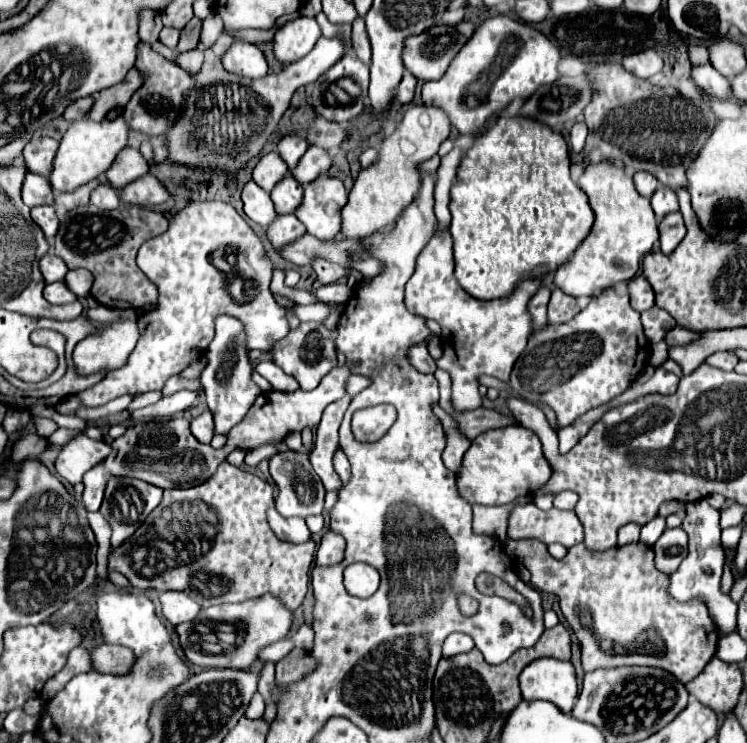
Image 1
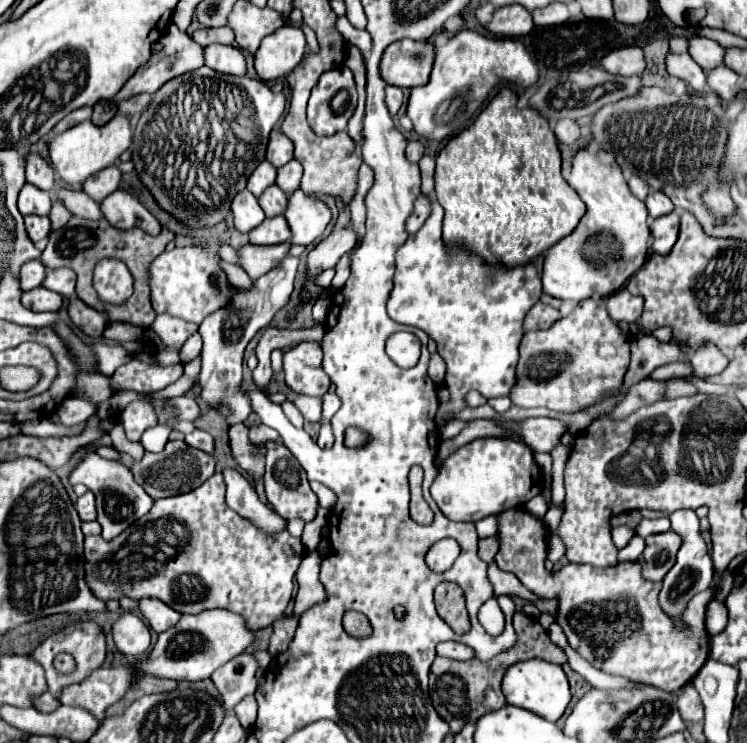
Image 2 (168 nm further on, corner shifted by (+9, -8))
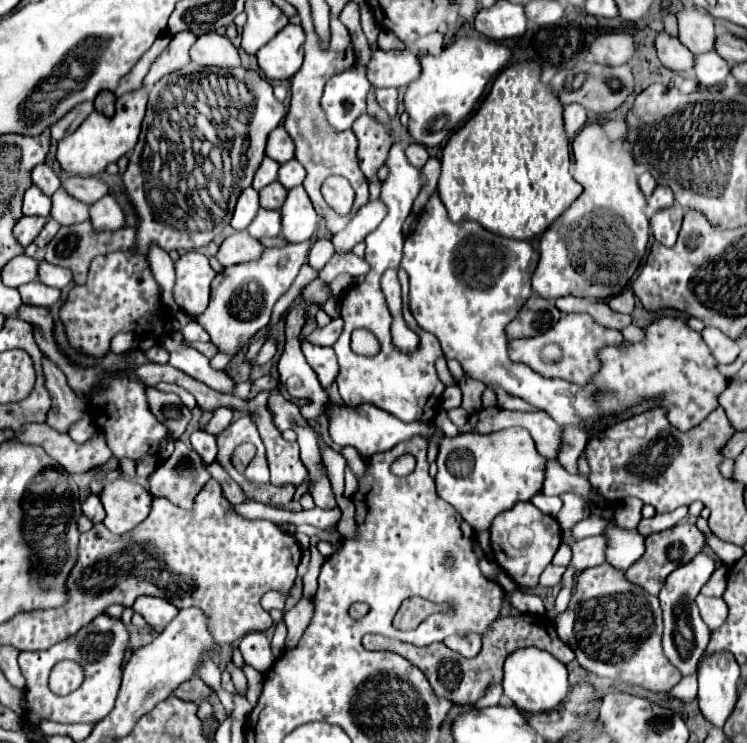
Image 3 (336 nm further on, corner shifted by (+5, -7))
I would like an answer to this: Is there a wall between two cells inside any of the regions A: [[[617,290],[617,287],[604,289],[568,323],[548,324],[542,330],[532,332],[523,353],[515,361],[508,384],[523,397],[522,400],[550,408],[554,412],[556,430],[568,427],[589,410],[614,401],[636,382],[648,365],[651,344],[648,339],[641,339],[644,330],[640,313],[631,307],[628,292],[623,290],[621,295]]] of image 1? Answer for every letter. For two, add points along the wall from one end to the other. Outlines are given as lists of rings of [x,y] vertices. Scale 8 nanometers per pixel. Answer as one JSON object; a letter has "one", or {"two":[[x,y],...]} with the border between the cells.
{"A":"one"}

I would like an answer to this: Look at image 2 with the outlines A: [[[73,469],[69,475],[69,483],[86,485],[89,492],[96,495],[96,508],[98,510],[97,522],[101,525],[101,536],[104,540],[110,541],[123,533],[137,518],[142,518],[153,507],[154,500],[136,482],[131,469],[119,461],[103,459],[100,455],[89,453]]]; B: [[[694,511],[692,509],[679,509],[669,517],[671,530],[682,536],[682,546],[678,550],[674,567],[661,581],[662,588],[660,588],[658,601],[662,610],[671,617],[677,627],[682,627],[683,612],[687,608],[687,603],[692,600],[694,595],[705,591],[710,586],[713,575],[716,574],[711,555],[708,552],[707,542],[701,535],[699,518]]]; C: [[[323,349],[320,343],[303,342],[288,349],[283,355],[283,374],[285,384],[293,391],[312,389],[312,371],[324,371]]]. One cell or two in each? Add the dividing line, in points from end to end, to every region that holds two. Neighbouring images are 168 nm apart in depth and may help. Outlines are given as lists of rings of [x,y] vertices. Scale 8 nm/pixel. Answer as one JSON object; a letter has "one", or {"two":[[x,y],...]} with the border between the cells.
{"A":"one","B":"one","C":"one"}

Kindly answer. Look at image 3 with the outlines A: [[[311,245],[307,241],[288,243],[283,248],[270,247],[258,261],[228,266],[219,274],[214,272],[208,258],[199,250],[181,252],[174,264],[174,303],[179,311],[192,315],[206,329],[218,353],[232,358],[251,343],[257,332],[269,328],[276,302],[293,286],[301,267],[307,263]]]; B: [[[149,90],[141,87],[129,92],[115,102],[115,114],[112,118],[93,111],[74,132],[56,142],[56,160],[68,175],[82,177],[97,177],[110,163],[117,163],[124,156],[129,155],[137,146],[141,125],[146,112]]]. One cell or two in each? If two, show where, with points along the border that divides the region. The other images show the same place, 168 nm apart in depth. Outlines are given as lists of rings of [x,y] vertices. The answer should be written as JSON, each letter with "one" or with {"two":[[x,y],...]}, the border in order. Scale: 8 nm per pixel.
{"A":{"two":[[216,273],[211,281],[207,306],[202,313],[195,317]]},"B":"one"}

